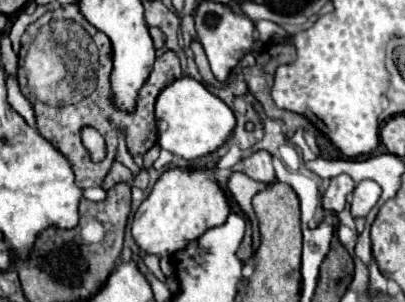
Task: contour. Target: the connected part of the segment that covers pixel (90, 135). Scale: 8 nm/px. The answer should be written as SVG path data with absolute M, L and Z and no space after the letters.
M85 126L85 150L89 152L89 158L95 164L107 156L105 138L95 128L89 128L89 126Z

